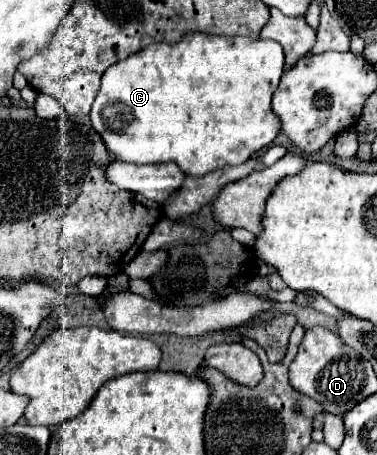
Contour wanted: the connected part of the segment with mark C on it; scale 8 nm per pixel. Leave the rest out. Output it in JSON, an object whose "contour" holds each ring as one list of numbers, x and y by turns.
{"contour":[[192,33,184,37,176,45,148,45,140,53,114,63,102,77,102,87,100,93,92,105,90,111,90,121,96,133,100,133,108,153,112,159,160,159,160,161,174,161,186,175,190,177,204,177,220,167,226,165,240,165,248,159,252,159,260,149,266,149,274,143,274,139,280,133,280,119,272,113,272,95,278,89,280,77,284,73,284,53,280,49,280,43,274,41,264,41,264,39,248,39,248,37,216,37,216,35,204,35,204,33]]}

